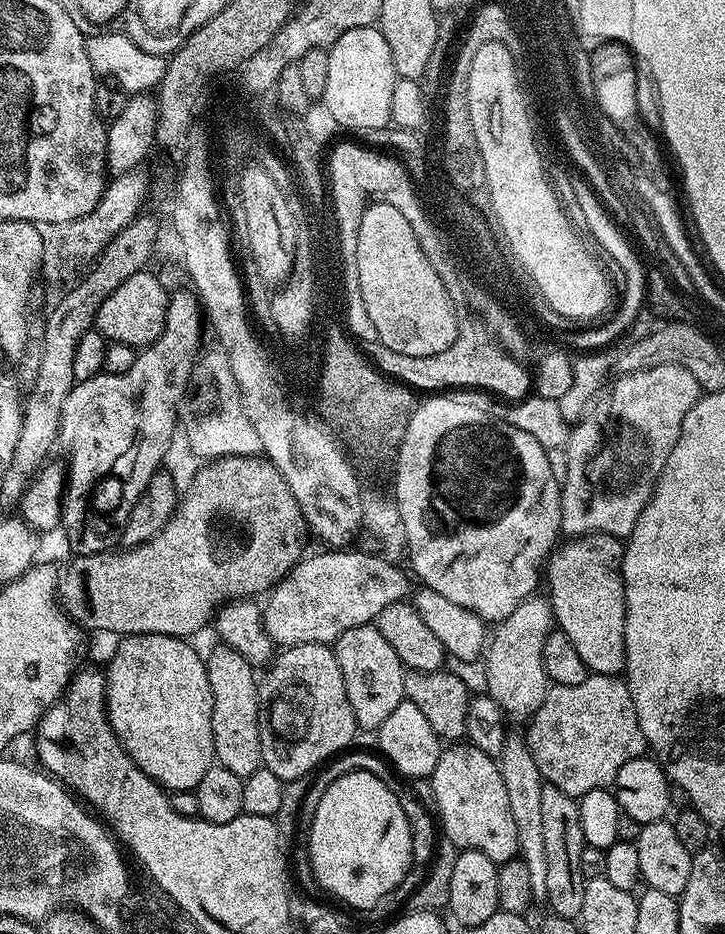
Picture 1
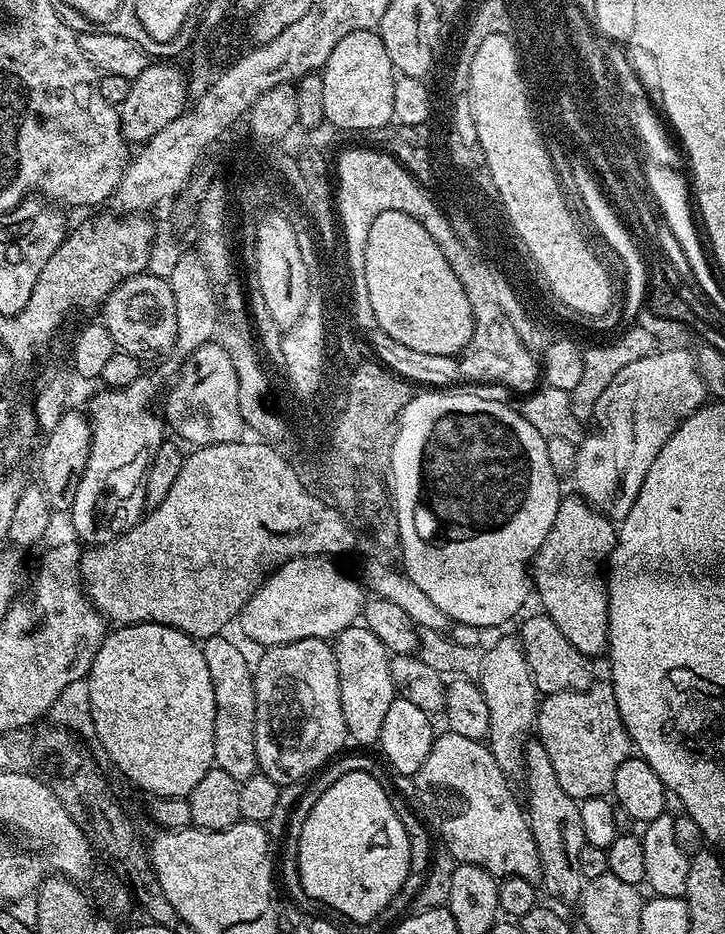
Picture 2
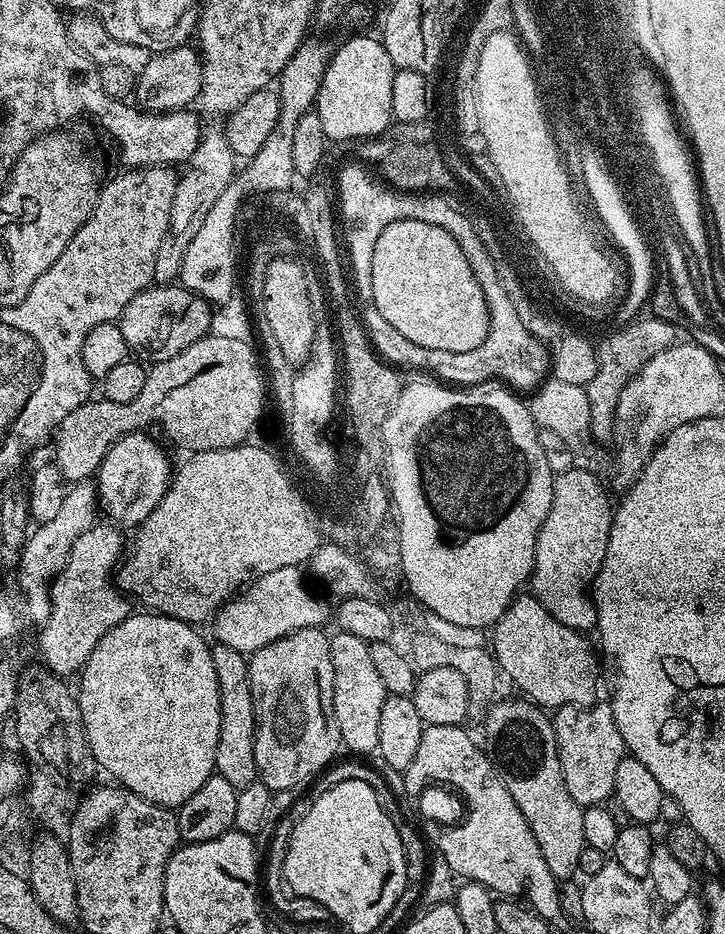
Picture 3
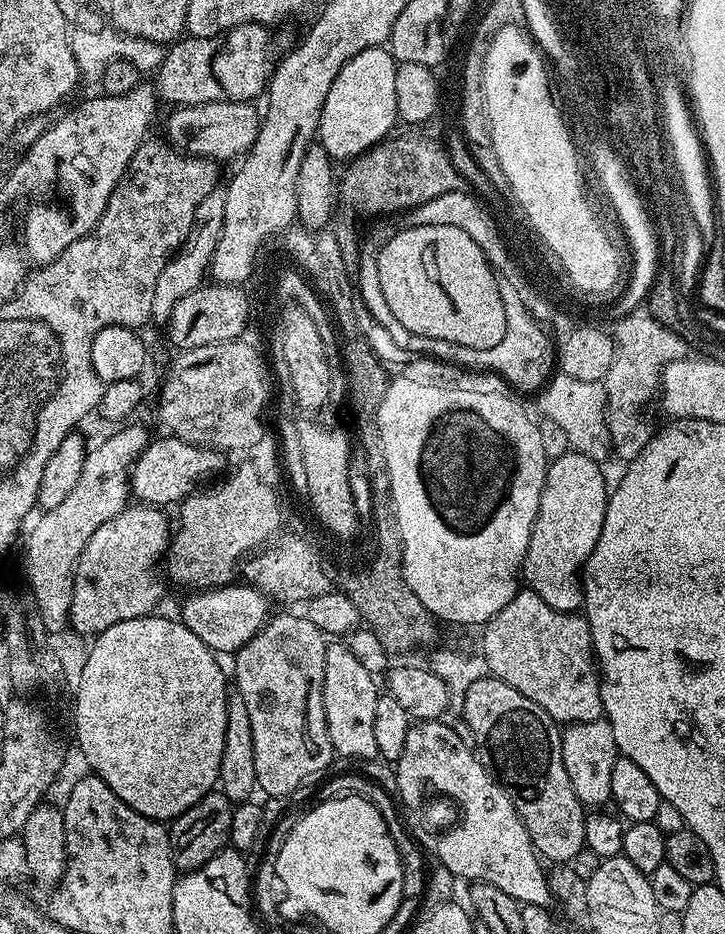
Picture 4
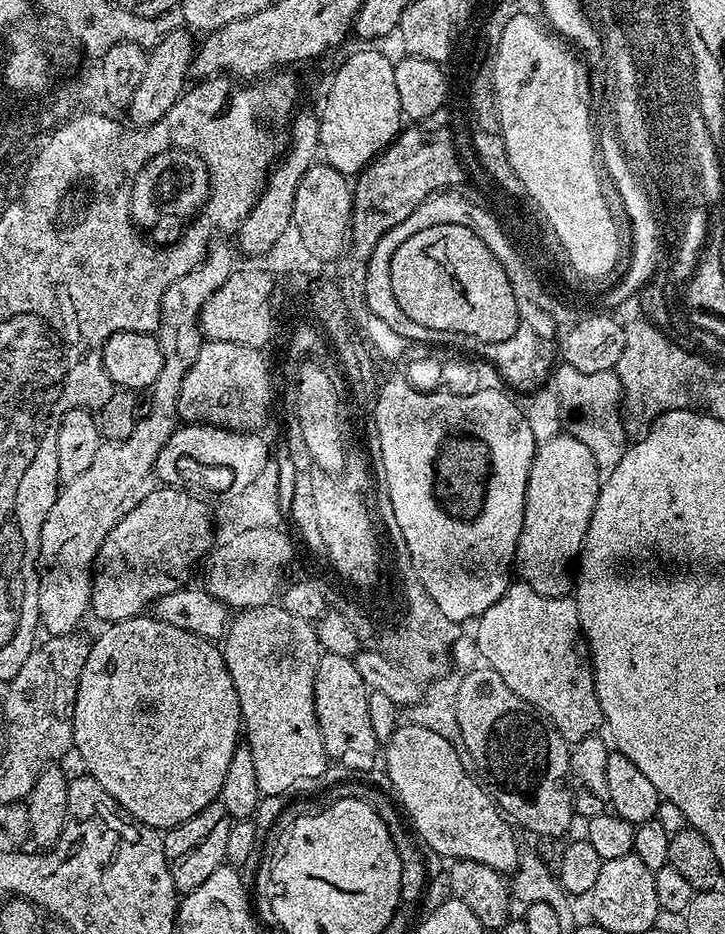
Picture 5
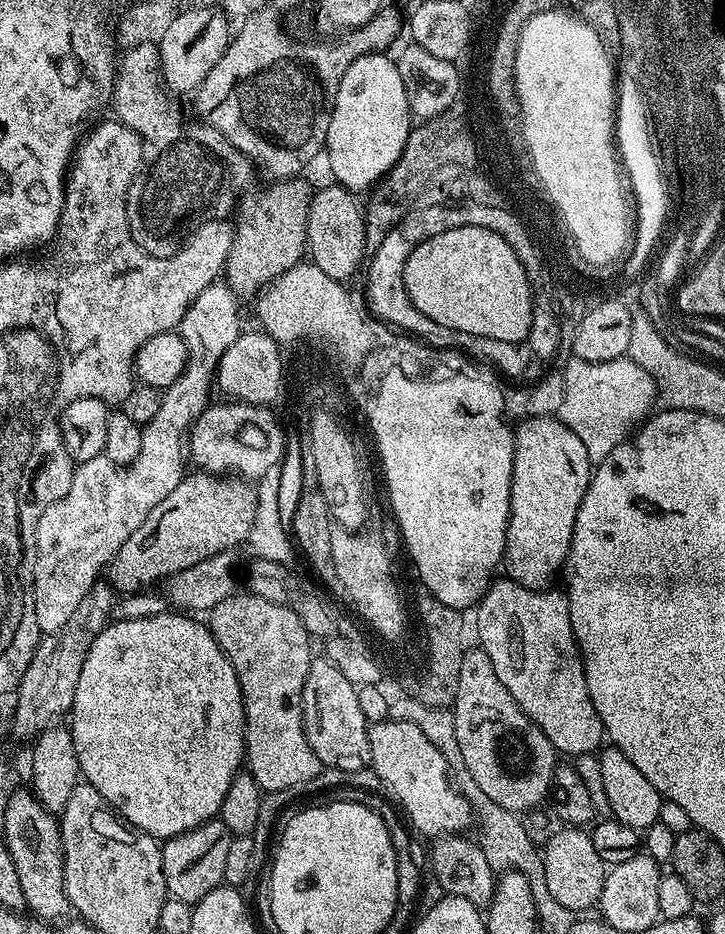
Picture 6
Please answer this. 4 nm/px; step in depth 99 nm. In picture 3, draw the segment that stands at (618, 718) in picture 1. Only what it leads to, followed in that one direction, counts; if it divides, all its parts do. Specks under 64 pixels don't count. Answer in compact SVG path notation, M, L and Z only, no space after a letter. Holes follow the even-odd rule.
M597 702L586 708L562 706L555 709L551 717L552 729L556 735L558 758L562 762L562 778L570 798L581 806L600 806L614 793L614 773L618 771L618 762L626 755L624 739L614 722L611 703Z

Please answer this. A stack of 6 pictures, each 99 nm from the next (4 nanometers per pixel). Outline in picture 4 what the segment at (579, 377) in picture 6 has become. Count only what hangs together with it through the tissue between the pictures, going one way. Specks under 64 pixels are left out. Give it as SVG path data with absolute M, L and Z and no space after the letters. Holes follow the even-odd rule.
M563 374L553 375L539 393L540 416L555 422L566 433L568 447L586 454L592 460L604 462L612 452L612 439L604 421L604 385L600 382L581 382Z

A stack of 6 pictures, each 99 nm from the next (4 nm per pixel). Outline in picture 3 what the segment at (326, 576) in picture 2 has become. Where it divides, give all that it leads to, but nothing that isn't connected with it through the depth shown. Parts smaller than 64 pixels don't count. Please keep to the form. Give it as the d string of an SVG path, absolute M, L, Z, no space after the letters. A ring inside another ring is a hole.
M299 567L274 570L252 581L242 594L228 601L214 617L216 624L215 643L234 646L234 650L251 654L270 646L283 636L289 636L303 628L320 628L323 620L330 616L330 604L327 599L319 600L308 593L304 585L304 576Z

